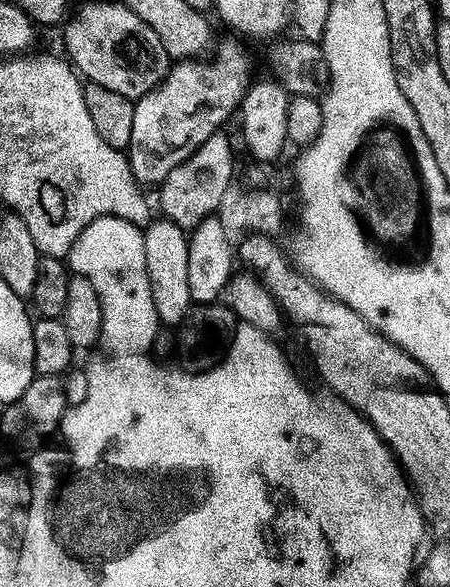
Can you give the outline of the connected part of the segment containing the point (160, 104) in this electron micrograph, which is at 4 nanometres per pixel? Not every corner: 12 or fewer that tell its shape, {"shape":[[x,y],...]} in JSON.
{"shape":[[229,41],[136,98],[133,178],[160,186],[238,112],[249,61]]}

